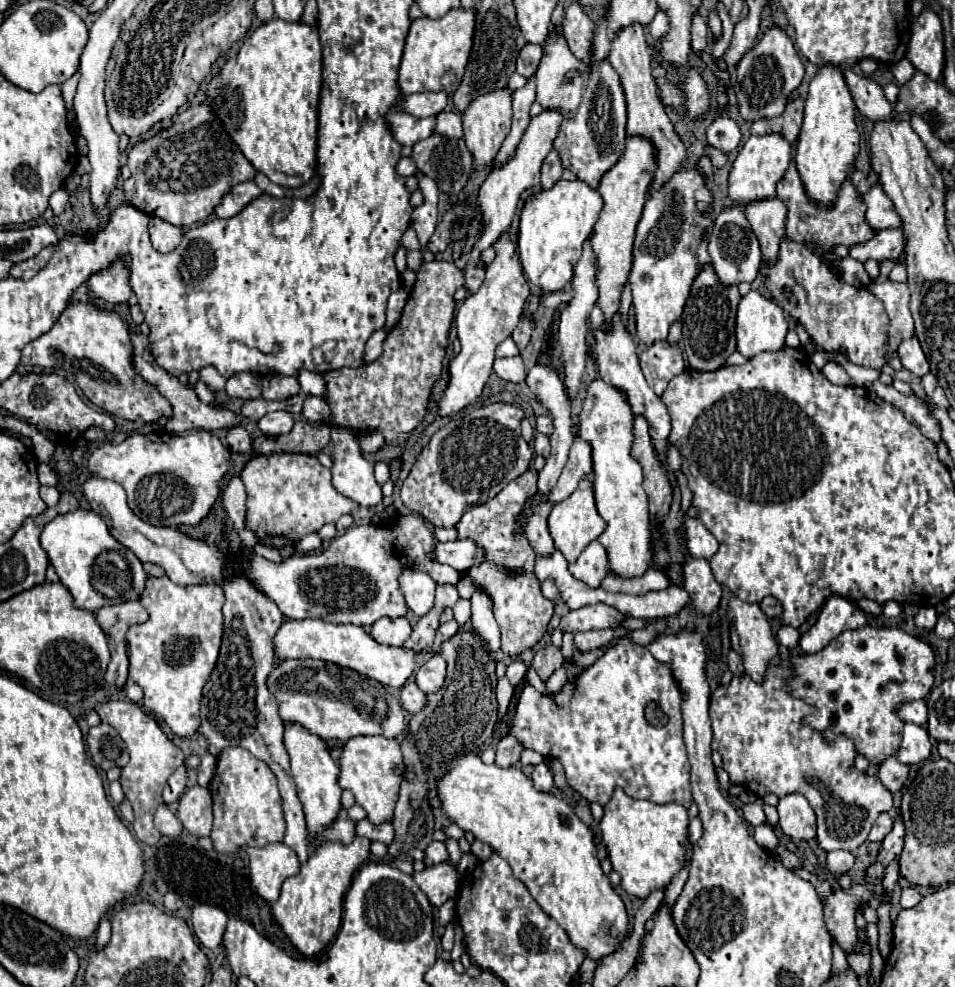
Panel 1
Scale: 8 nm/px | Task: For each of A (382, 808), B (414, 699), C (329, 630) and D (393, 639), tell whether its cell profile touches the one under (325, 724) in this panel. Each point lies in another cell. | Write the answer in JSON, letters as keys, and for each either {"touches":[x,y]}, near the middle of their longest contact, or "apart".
{"A":{"touches":[369,735]},"B":{"touches":[401,704]},"C":{"touches":[344,667]},"D":"apart"}

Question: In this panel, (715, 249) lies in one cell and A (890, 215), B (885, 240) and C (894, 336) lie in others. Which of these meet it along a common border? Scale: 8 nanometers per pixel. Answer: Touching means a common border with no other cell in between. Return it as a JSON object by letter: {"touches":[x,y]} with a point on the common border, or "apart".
{"A":"apart","B":"apart","C":"apart"}

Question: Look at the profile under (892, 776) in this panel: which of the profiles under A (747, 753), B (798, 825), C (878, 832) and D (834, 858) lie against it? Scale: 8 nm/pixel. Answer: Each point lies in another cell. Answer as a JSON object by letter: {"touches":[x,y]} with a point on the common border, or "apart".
{"A":{"touches":[883,784]},"B":"apart","C":"apart","D":"apart"}

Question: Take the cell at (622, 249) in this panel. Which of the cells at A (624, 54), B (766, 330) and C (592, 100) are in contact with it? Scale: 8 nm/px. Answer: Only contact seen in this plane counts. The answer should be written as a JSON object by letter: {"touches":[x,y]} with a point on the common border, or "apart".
{"A":{"touches":[656,153]},"B":"apart","C":{"touches":[613,163]}}

